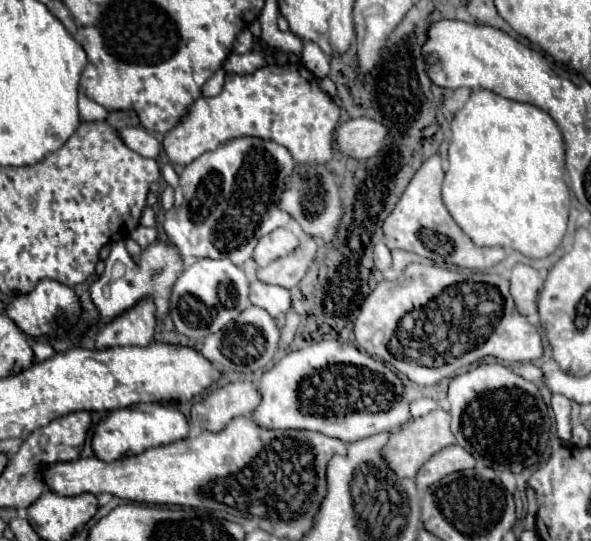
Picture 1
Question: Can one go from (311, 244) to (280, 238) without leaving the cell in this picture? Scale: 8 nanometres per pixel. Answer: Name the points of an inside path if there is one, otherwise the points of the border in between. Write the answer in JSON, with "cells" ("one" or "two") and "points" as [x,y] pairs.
{"cells":"two","points":[[263,267],[267,267],[267,265],[270,265],[277,259],[287,258],[289,255],[294,254],[300,247],[301,237]]}

